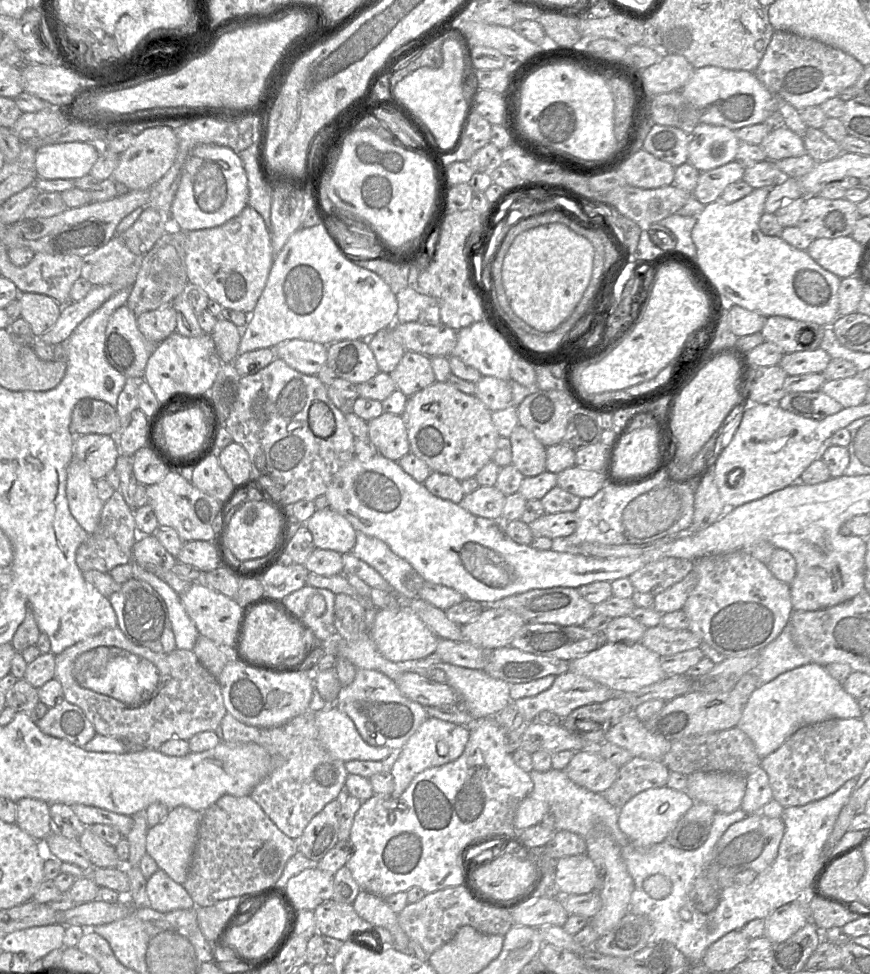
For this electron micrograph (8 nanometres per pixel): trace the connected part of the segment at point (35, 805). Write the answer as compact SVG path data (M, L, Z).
M22 798L16 805L16 824L33 839L45 841L51 832L50 804L34 798Z

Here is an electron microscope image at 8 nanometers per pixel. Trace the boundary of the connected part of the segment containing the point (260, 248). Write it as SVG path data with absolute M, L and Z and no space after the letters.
M247 205L239 215L220 226L184 232L188 282L200 287L209 299L223 308L251 314L275 259L270 233L262 216Z

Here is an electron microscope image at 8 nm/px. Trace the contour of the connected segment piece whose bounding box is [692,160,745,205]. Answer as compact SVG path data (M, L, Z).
M733 160L715 169L700 172L692 194L703 205L715 202L728 185L743 180L744 171L744 167Z

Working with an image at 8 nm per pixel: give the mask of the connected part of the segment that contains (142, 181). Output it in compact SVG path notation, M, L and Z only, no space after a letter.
M166 125L145 129L135 135L129 148L119 155L118 165L111 178L123 183L129 190L147 190L169 171L177 152L178 139L174 129Z

